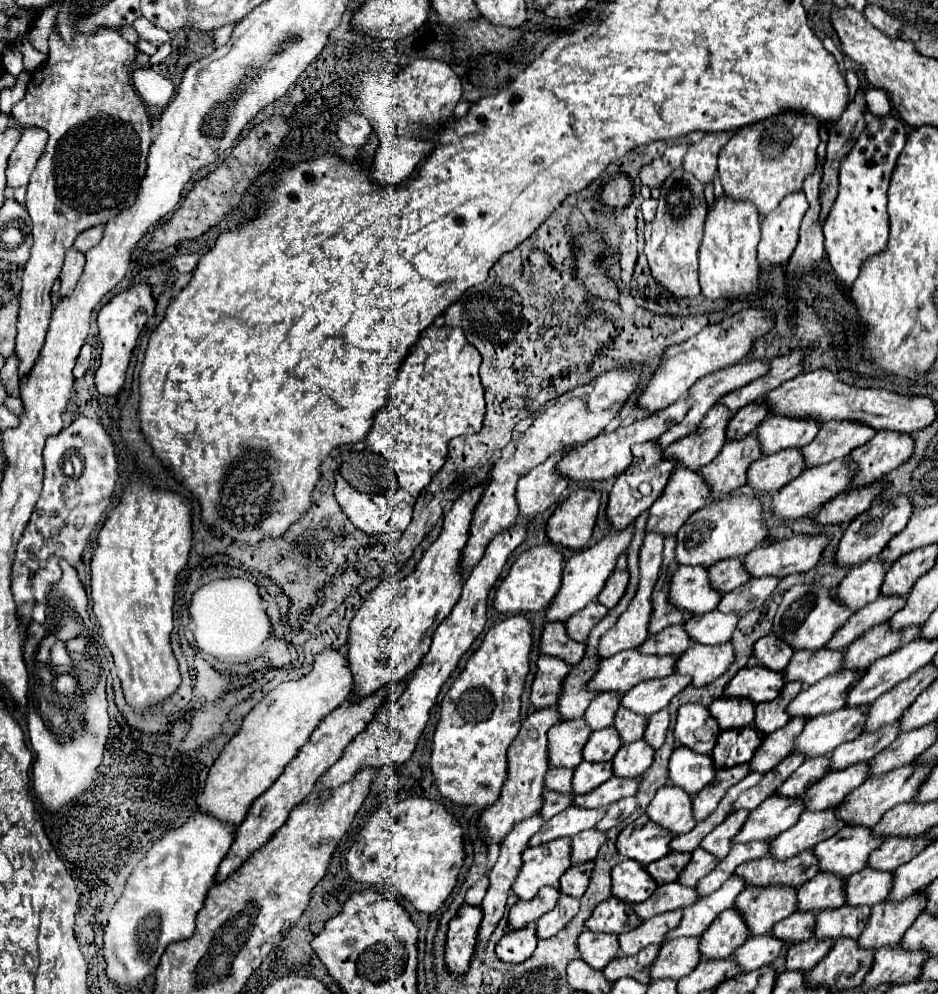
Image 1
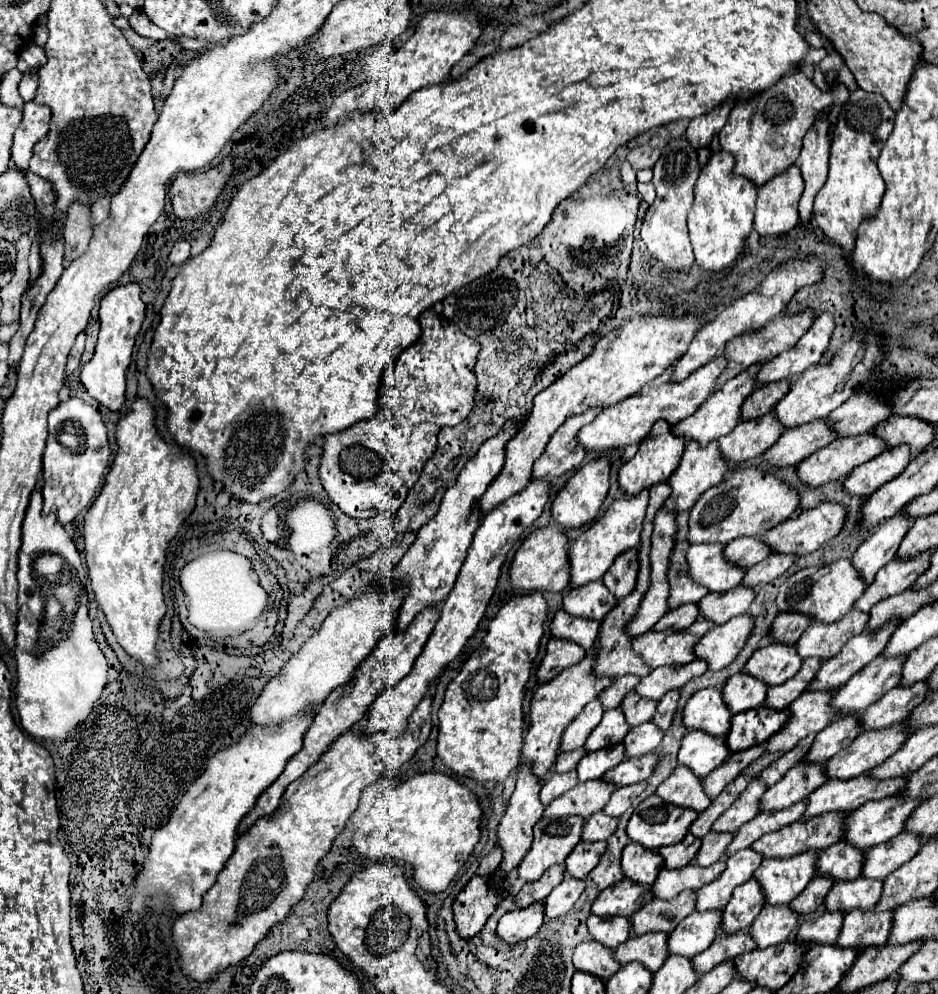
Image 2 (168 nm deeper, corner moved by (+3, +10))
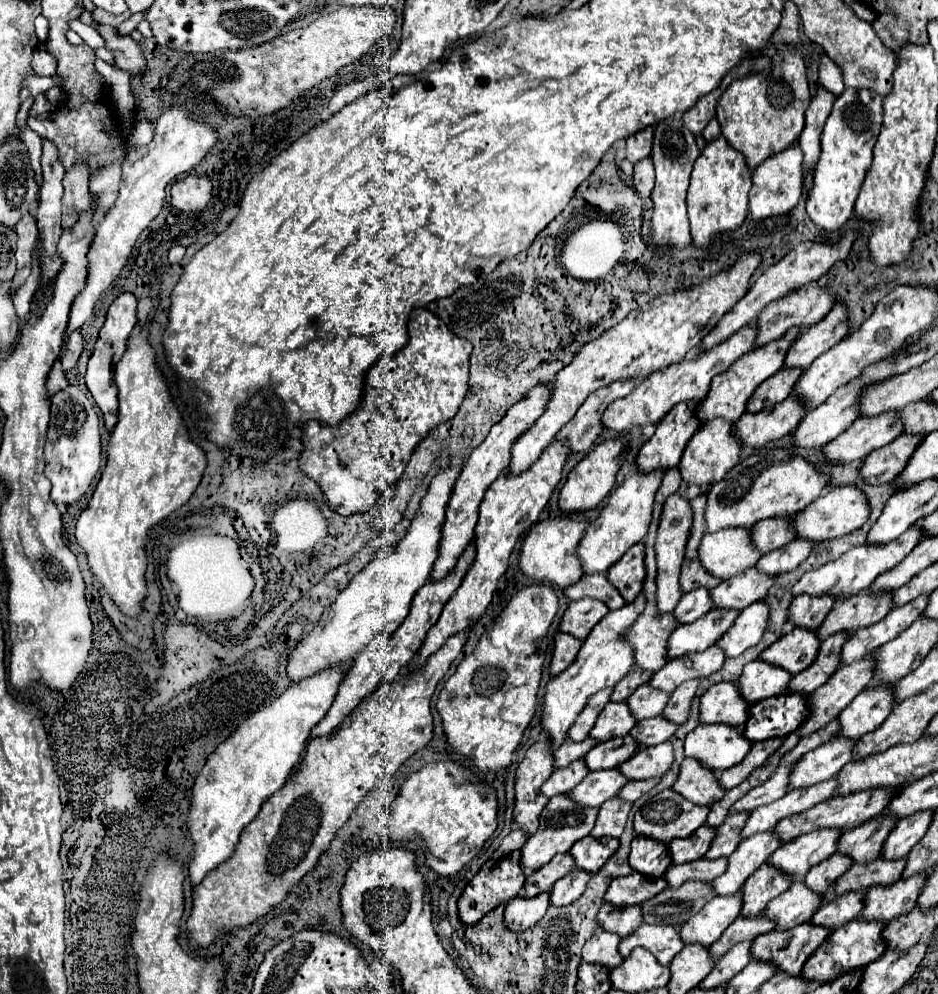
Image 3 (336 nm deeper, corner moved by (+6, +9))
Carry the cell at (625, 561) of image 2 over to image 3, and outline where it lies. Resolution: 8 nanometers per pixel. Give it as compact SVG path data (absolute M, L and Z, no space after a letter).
M637 543L607 571L607 579L627 603L631 603L643 589L643 579L645 579L643 557L645 557L645 547L643 543Z

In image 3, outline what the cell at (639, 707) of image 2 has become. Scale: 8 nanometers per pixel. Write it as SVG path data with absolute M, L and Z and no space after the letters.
M645 683L635 689L635 693L627 699L627 705L631 709L631 715L637 721L641 721L661 715L663 707L667 705L667 699L669 699L667 693L661 693L659 689L653 689L649 683Z

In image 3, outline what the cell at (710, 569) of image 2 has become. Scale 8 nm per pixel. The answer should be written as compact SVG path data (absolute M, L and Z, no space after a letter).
M725 529L725 533L709 533L699 543L699 561L701 565L719 579L731 579L749 567L753 567L759 561L759 553L755 549L749 549L749 529Z

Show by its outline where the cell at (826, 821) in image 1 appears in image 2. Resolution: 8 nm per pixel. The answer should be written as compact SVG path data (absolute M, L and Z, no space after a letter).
M862 774L850 780L836 780L836 778L828 780L806 798L808 808L802 820L832 810L840 810L840 812L856 810L860 808L860 804L866 804L870 800L882 800L886 796L894 796L896 792L900 792L900 788L904 788L906 782L908 776L900 776L892 780L876 780L870 774Z

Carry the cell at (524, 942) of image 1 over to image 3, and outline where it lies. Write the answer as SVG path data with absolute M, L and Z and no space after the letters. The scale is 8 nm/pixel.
M541 893L533 899L515 897L505 907L505 927L517 933L527 931L537 921L541 921L547 907L549 907L549 893Z

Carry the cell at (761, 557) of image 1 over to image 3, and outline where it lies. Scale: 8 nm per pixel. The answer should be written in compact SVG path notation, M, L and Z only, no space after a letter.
M835 487L835 489L829 489L827 495L813 501L797 517L793 517L791 525L793 525L799 539L819 543L819 541L843 537L843 535L859 529L867 521L867 517L869 517L869 505L865 501L865 495L857 487Z

